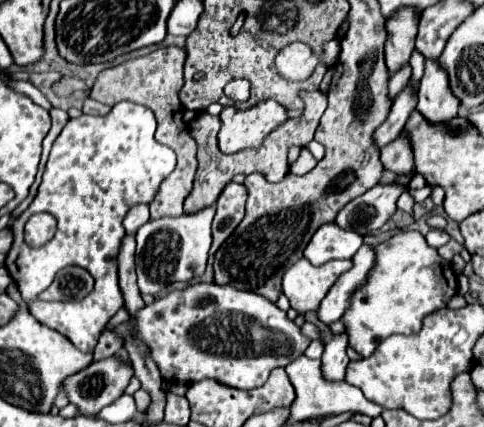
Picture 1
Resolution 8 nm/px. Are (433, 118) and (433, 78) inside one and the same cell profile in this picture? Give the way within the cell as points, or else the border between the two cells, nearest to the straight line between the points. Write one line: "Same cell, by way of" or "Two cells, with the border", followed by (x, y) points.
Same cell, by way of (436, 98)

